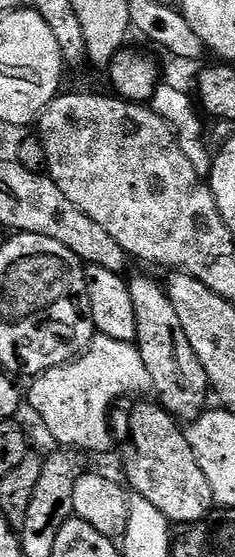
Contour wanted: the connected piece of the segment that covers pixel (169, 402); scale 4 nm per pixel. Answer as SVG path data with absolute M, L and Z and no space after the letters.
M146 276L131 279L129 286L132 306L136 306L136 347L140 358L144 358L144 366L148 366L153 395L158 395L155 396L157 403L175 420L193 422L207 411L206 399L212 396L208 374L204 374L204 366L200 366L200 358L196 358L196 350L192 350L188 334L184 334L184 326L180 326L180 317L165 287Z

